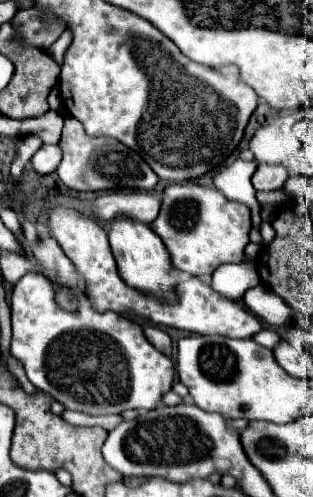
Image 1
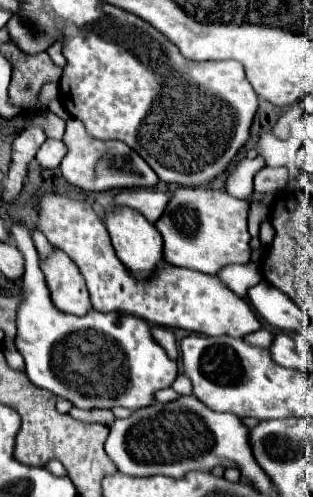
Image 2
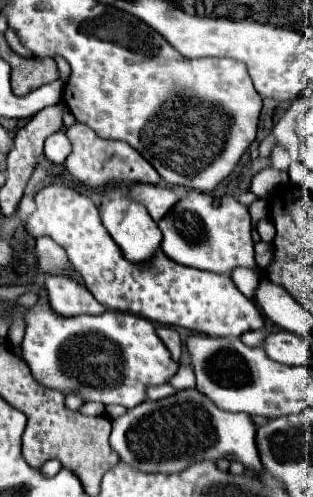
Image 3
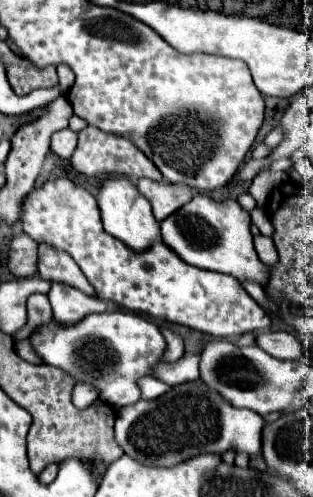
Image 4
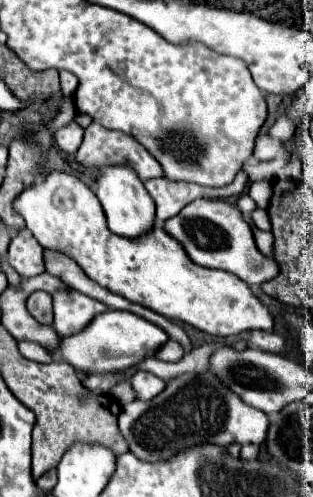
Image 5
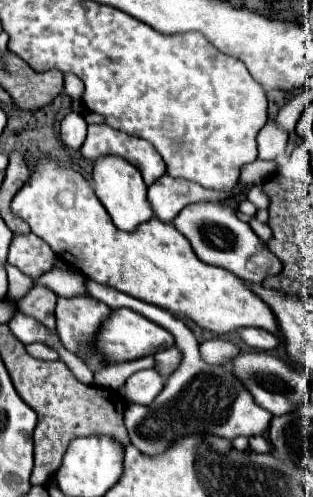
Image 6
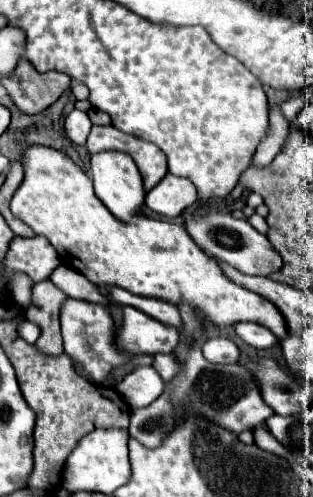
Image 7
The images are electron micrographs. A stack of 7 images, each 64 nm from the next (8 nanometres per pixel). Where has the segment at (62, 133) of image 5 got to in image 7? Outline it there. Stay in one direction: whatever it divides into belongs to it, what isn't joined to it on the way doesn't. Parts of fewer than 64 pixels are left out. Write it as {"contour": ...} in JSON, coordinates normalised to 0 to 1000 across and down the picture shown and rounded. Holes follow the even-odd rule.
{"contour":[[[230,221],[211,241],[204,241],[204,262],[211,262],[211,274],[217,282],[230,282],[236,290],[268,290],[275,278],[281,278],[281,266],[294,258],[294,245],[281,237],[275,225],[256,225],[256,221]]]}

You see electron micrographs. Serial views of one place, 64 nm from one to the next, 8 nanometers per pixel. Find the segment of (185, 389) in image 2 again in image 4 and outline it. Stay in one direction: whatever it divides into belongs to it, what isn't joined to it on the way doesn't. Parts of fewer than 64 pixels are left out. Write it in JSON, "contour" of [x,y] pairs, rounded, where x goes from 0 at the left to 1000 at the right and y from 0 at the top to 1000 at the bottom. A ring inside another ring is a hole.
{"contour":[[[633,712],[601,716],[601,720],[575,720],[562,732],[530,728],[524,736],[505,736],[505,761],[518,769],[530,769],[537,777],[626,765],[633,761]]]}

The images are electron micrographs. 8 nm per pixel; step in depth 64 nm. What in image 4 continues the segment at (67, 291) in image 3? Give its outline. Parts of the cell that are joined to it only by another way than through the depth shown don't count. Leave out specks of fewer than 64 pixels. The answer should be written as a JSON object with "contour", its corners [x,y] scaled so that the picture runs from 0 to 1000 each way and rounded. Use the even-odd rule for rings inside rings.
{"contour":[[[166,571],[153,604],[185,652],[236,652],[294,628],[345,624],[345,608],[326,608],[307,596],[268,596],[268,588],[243,588],[243,579],[211,571]]]}

